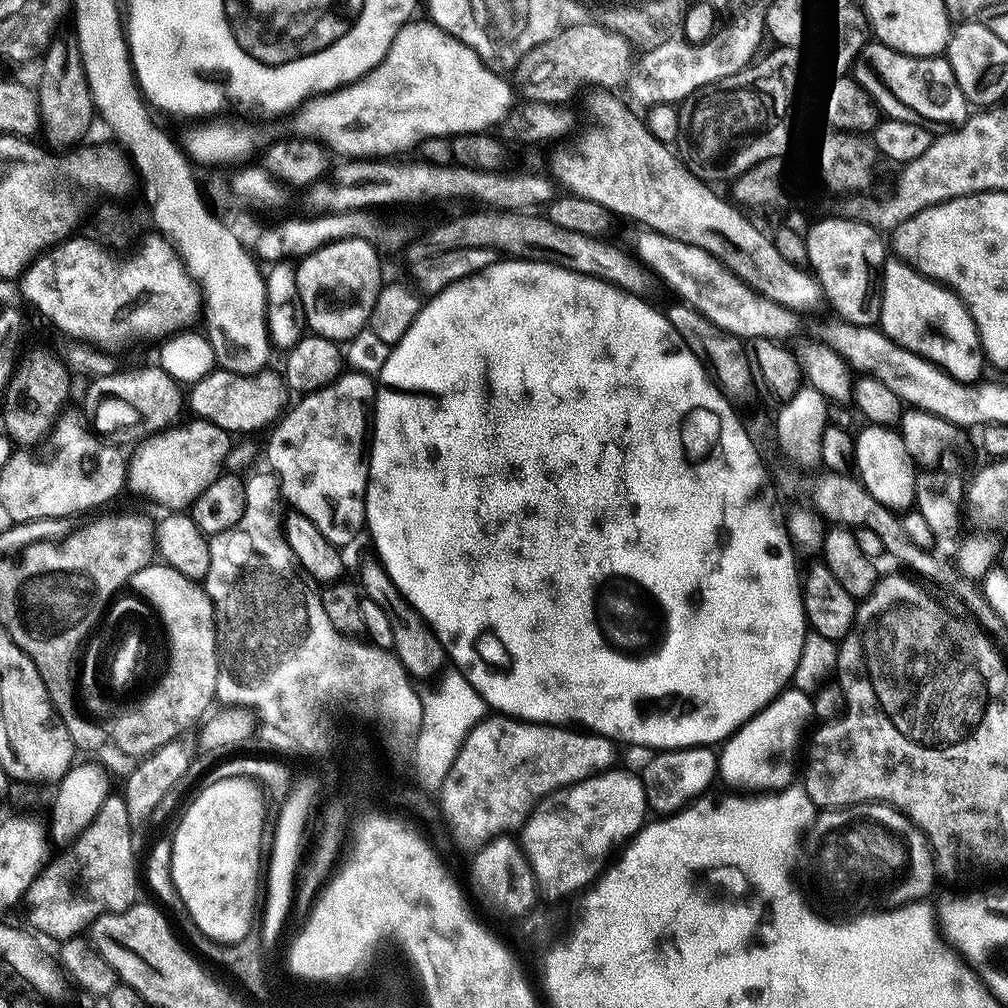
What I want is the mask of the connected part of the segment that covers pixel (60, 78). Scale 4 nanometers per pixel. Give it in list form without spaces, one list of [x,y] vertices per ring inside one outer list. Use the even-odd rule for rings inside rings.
[[[58,38],[58,46],[49,44],[42,53],[40,64],[40,85],[35,85],[34,91],[40,107],[40,122],[42,134],[52,144],[79,143],[82,136],[88,132],[92,120],[96,116],[96,108],[92,105],[92,95],[86,82],[86,74],[78,74],[76,68],[83,66],[68,66],[65,46],[62,38]],[[44,60],[44,61],[43,61]]]

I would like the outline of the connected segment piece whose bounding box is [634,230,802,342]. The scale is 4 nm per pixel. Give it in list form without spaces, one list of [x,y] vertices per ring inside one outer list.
[[[640,230],[636,236],[634,255],[656,275],[657,281],[664,282],[677,292],[683,303],[700,312],[716,327],[731,335],[754,341],[758,338],[781,341],[792,336],[800,328],[801,313],[766,298],[758,290],[729,270],[722,261],[714,258],[698,246],[678,242],[678,238],[664,236],[660,232]]]

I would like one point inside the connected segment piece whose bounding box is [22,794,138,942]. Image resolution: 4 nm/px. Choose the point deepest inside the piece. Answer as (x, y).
(96, 874)

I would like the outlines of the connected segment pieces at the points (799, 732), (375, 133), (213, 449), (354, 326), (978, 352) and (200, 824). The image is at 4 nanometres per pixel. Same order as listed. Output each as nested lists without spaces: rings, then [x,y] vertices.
[[[789,686],[784,689],[783,692],[780,692],[776,697],[774,697],[770,703],[766,707],[763,708],[761,712],[758,714],[754,714],[754,718],[750,718],[740,729],[733,734],[733,736],[729,736],[727,740],[723,741],[722,747],[718,752],[718,774],[721,779],[728,778],[729,782],[734,784],[733,787],[736,787],[740,790],[755,790],[760,794],[771,794],[781,788],[787,788],[789,784],[793,783],[795,774],[798,772],[798,764],[796,768],[796,755],[801,755],[802,752],[802,744],[800,748],[800,739],[804,736],[804,727],[808,724],[808,719],[813,719],[813,697],[809,695],[807,691],[801,691],[795,686]]]
[[[409,22],[398,30],[398,34],[392,42],[390,48],[386,50],[386,54],[378,66],[374,66],[374,70],[370,70],[360,80],[356,80],[352,84],[348,84],[345,88],[336,88],[332,92],[325,92],[322,96],[314,96],[310,100],[304,101],[299,108],[291,113],[292,119],[291,131],[297,136],[307,136],[310,140],[318,140],[329,153],[340,155],[340,158],[386,158],[388,154],[394,152],[404,152],[407,148],[415,146],[419,140],[428,140],[431,136],[445,136],[451,138],[461,136],[467,132],[483,132],[487,133],[501,125],[509,114],[513,111],[512,96],[514,97],[514,88],[511,83],[508,84],[496,72],[491,72],[487,68],[485,61],[474,51],[470,50],[470,46],[466,46],[462,42],[458,42],[453,36],[447,36],[437,24],[425,22],[425,24],[416,24],[417,22]]]
[[[197,418],[191,421],[179,423],[178,425],[163,429],[157,433],[152,433],[144,441],[139,441],[133,449],[134,454],[127,461],[128,478],[126,481],[127,489],[140,496],[150,496],[158,503],[166,506],[165,509],[171,511],[181,511],[189,509],[202,491],[216,481],[221,475],[227,463],[229,450],[232,445],[231,435],[220,428],[220,426],[208,421]]]
[[[355,236],[349,240],[339,240],[333,244],[322,246],[308,256],[303,257],[295,265],[296,299],[302,309],[302,320],[308,324],[315,335],[337,342],[349,342],[363,328],[368,327],[368,319],[374,310],[374,302],[382,287],[380,280],[380,256],[377,245],[371,240],[363,240]]]
[[[889,258],[884,262],[882,273],[884,289],[882,290],[882,310],[878,327],[885,332],[898,346],[926,358],[934,366],[938,366],[946,374],[950,374],[963,384],[975,384],[986,369],[984,347],[980,344],[980,335],[974,326],[974,318],[966,310],[966,306],[955,292],[950,291],[945,284],[939,284],[928,276],[923,276],[914,266],[899,258]]]
[[[246,777],[224,778],[212,785],[203,785],[201,792],[192,800],[184,812],[176,833],[171,833],[173,842],[172,876],[187,917],[198,930],[214,942],[234,944],[246,938],[253,931],[252,915],[258,912],[258,893],[262,888],[262,859],[259,854],[266,792],[255,779]]]

